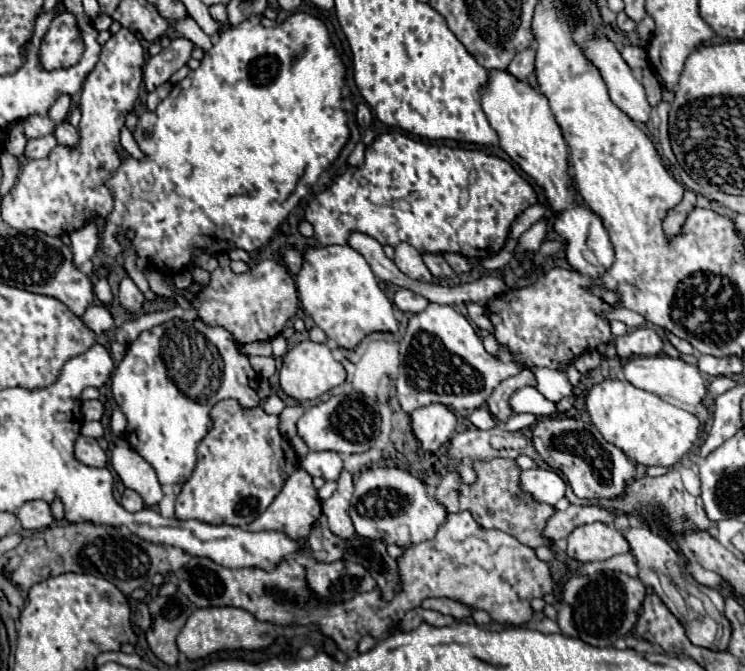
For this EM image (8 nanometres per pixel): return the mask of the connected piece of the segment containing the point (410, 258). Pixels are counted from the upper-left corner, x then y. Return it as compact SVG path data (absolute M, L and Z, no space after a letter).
M399 243L395 247L395 259L393 261L411 279L433 281L433 275L429 273L429 269L425 267L425 263L421 259L421 253L415 251L415 247L411 247L409 243Z

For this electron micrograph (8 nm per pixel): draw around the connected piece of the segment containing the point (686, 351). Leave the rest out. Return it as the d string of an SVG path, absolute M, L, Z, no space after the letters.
M663 329L661 333L663 333L663 337L665 337L665 339L667 339L667 341L669 341L669 343L679 351L679 353L683 353L683 355L693 355L693 353L695 353L695 349L693 349L685 339L679 339L679 337L671 335L671 333L665 331L665 329Z

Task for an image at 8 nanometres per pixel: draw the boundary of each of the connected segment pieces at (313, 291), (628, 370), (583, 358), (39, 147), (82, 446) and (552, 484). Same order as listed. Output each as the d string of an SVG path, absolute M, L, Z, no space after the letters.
M329 245L329 247L307 247L303 249L303 265L299 273L295 275L299 301L315 321L317 327L321 327L327 337L331 337L339 347L353 349L367 333L371 331L397 331L397 319L393 317L393 305L387 299L387 295L381 291L377 277L373 275L369 263L349 245Z
M633 357L623 363L623 377L639 389L651 391L667 402L694 412L693 408L705 397L705 377L695 365L685 363L683 359L673 357Z
M586 352L574 361L575 367L581 374L586 374L601 364L602 357L598 352Z
M45 135L45 137L39 137L39 139L29 139L23 155L27 159L45 159L55 145L57 145L57 141L55 141L53 135Z
M79 437L73 447L73 455L79 463L89 465L89 467L105 467L107 465L107 455L99 447L99 443L93 437Z
M533 467L521 473L523 491L531 493L537 501L555 505L565 495L565 481L551 469Z

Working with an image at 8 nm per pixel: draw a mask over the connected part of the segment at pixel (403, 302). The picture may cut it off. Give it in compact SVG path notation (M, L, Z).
M399 289L395 293L395 297L393 297L393 303L405 313L419 313L429 305L427 299L423 299L421 295L417 295L417 293L409 291L409 289Z

